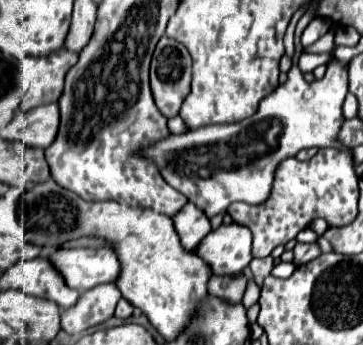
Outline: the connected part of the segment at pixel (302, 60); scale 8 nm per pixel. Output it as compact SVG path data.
M333 51L321 54L302 53L299 58L298 66L303 73L312 72L313 69L320 65L327 65L333 59Z

